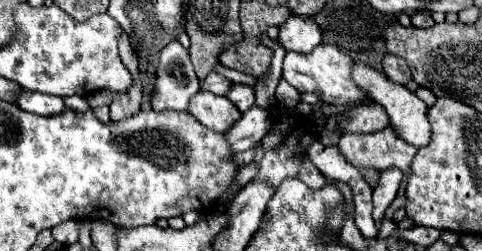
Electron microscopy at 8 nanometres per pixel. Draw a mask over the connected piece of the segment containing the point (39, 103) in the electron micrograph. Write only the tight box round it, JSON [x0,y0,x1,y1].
[17,90,67,116]

